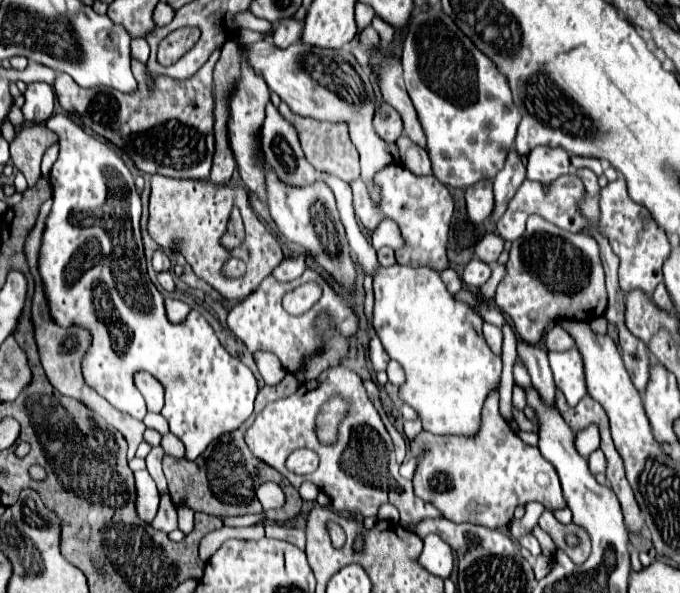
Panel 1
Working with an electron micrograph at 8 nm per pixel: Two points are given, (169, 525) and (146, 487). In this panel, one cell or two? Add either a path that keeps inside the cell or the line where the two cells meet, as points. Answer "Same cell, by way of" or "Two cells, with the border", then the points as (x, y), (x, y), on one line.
Two cells, with the border (150, 473), (152, 479), (154, 479), (154, 481), (156, 482), (160, 494), (159, 509), (156, 517), (154, 517), (154, 520), (150, 524)

